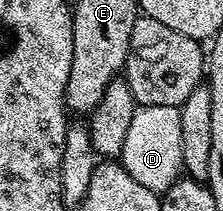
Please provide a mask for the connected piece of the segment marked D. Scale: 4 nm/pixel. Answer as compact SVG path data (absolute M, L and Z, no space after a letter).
M138 105L135 115L131 115L131 127L127 130L127 139L119 164L135 179L143 183L147 191L164 195L183 173L183 131L179 128L180 108Z

